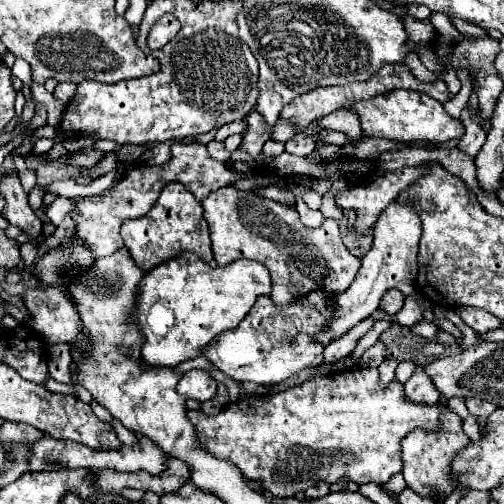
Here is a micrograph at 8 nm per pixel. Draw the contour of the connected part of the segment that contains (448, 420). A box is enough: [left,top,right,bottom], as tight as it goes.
[401,411,469,497]

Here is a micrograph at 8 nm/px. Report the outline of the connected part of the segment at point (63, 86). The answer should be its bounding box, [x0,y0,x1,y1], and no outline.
[53,83,77,103]

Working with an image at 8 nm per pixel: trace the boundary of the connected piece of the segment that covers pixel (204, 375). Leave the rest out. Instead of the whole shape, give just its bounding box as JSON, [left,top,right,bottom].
[177,369,217,403]

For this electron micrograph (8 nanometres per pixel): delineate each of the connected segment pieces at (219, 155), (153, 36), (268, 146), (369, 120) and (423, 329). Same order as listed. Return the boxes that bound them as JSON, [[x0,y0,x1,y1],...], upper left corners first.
[[207,141,231,161],[147,14,181,49],[262,139,284,157],[343,89,463,143],[411,319,439,341]]

